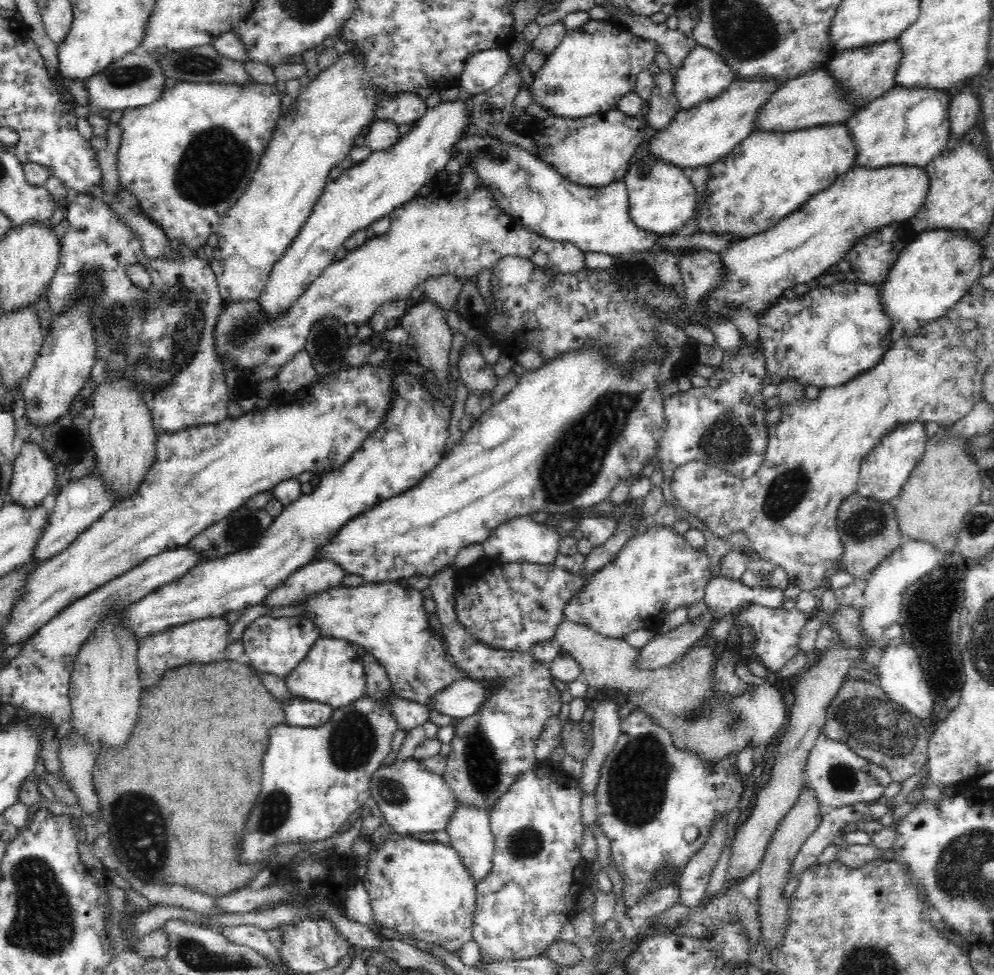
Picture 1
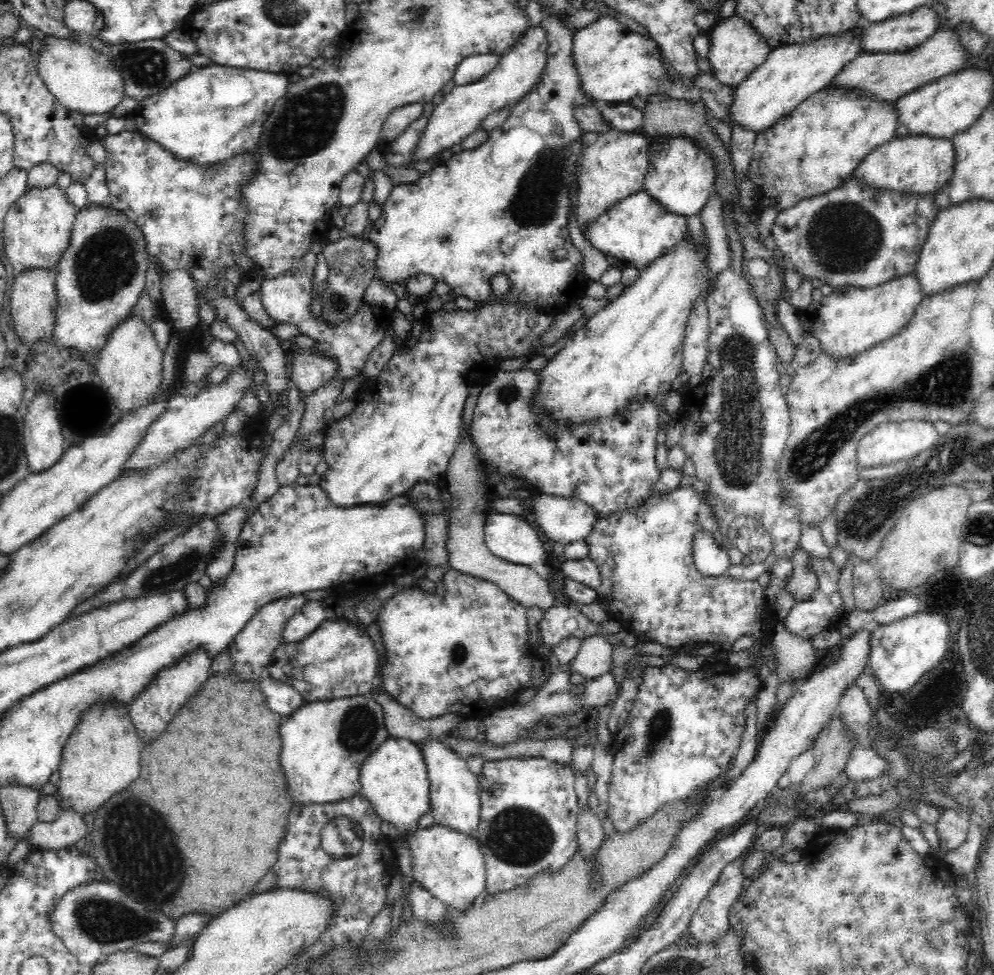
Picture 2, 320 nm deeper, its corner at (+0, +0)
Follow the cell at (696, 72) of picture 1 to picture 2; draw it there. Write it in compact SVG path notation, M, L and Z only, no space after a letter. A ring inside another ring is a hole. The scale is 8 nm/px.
M732 15L720 21L719 24L712 30L712 37L710 38L710 52L708 53L708 60L714 68L714 77L720 83L728 84L736 88L751 72L754 72L758 65L767 59L772 49L768 47L767 41L763 40L751 24L748 24L741 16Z

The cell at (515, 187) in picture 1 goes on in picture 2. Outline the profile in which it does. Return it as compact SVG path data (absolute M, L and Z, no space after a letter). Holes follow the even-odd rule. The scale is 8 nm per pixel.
M644 190L634 193L633 195L623 197L616 204L611 205L605 213L602 213L592 226L588 228L588 242L592 247L600 250L604 257L608 260L620 260L626 262L627 267L636 268L639 272L646 269L655 259L665 255L668 251L672 251L677 245L677 242L684 241L687 232L687 217L682 215L675 215L673 212L663 210L659 203Z

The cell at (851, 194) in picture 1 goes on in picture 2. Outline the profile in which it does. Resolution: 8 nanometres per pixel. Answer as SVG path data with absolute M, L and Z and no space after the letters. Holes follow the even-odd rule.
M924 135L898 136L875 148L853 170L853 176L863 186L877 187L880 191L902 191L911 195L928 195L941 189L954 176L955 152L952 139L932 139Z

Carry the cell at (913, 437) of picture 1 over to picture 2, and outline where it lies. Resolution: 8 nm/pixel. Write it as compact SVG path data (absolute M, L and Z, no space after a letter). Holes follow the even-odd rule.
M920 419L885 422L865 434L856 448L856 462L859 468L880 467L900 461L908 461L937 443L940 435L934 423Z

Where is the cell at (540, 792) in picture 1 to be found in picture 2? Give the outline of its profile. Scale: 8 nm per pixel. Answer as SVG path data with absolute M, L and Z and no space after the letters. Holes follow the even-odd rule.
M511 757L505 760L486 761L482 766L480 774L477 774L477 784L481 797L480 820L478 822L478 832L476 839L479 842L482 855L484 856L485 868L487 871L485 890L486 894L496 896L501 891L512 891L514 888L522 887L529 879L536 874L551 870L552 872L561 871L571 860L571 857L579 850L577 837L577 818L578 818L578 796L576 795L575 777L572 770L566 763L556 763L541 757Z

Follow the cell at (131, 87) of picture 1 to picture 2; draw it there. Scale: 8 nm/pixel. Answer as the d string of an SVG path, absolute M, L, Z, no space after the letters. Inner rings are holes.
M46 35L42 42L35 44L38 49L38 76L45 81L45 87L56 100L71 111L86 114L104 114L112 110L124 98L124 80L113 60L86 44L57 36Z

